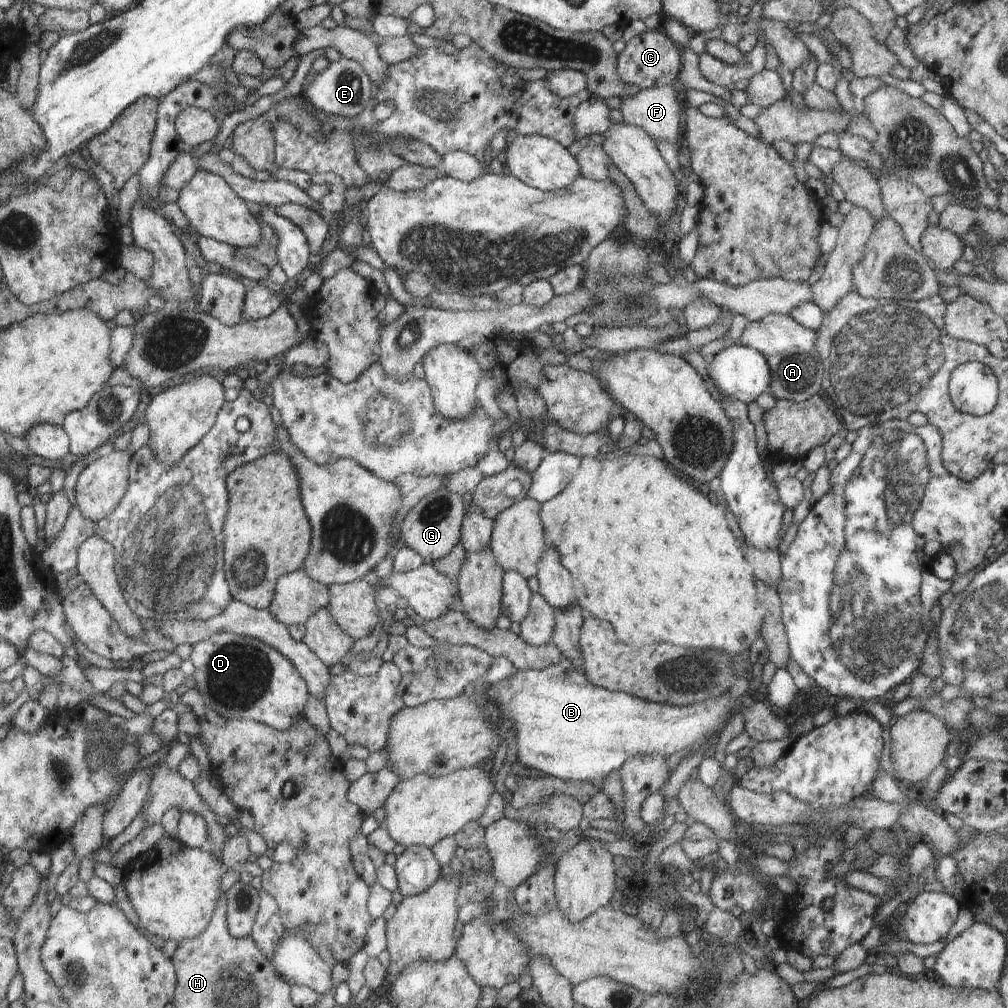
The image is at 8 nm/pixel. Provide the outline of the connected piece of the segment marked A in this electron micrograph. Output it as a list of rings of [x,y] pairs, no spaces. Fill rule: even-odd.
[[[769,314],[759,321],[749,322],[739,339],[739,344],[755,348],[768,361],[772,380],[769,394],[776,399],[802,402],[822,389],[824,368],[816,348],[815,330],[800,326],[790,315]]]

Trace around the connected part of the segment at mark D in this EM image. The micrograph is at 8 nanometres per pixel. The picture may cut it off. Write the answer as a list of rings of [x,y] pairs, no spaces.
[[[224,632],[210,635],[203,641],[193,643],[192,647],[193,651],[189,659],[194,665],[195,687],[202,695],[205,706],[220,713],[226,721],[253,720],[283,731],[300,717],[306,719],[303,712],[310,695],[306,681],[292,661],[280,654],[280,651],[273,646],[257,638]]]

